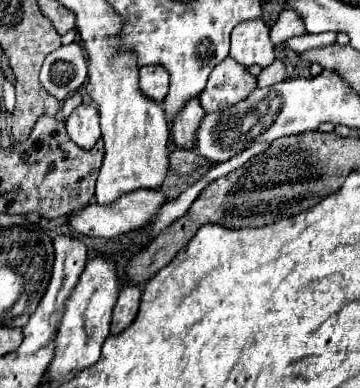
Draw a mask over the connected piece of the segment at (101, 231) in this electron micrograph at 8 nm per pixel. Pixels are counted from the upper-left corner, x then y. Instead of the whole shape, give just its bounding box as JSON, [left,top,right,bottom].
[67,190,167,238]

